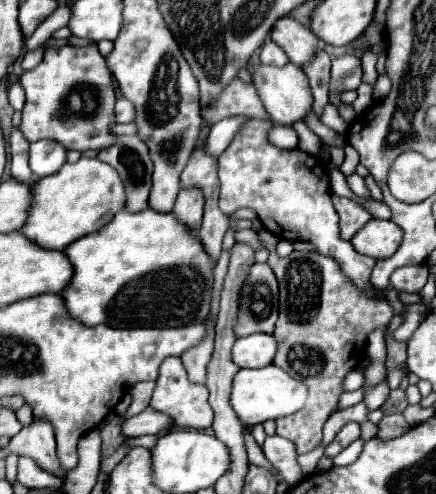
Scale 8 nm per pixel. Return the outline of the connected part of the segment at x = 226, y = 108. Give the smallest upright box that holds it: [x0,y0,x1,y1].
[201,78,269,124]

